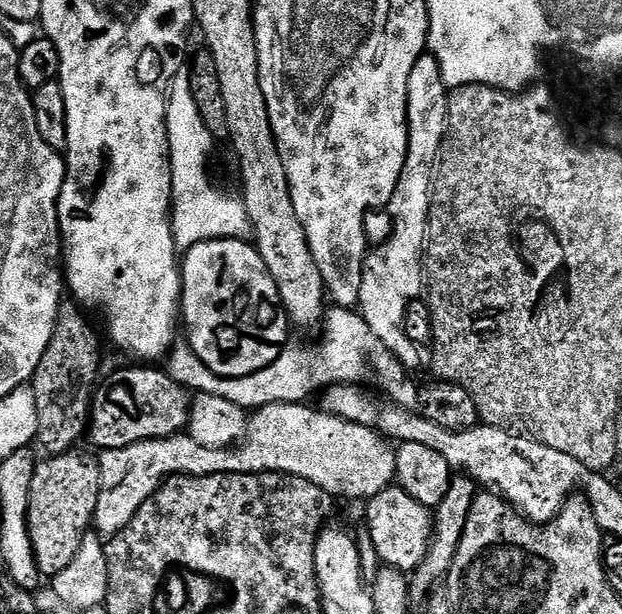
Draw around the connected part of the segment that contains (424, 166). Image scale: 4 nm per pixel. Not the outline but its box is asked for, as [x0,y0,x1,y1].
[358,53,449,371]

